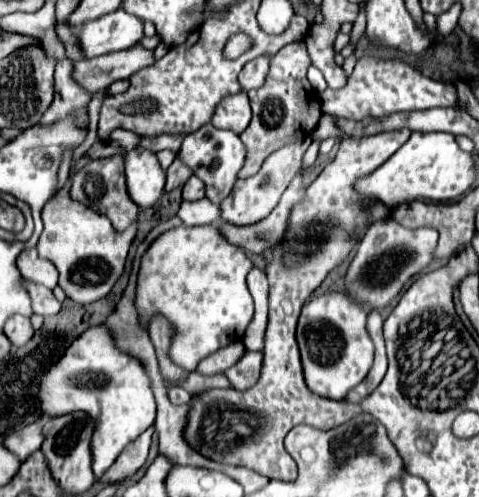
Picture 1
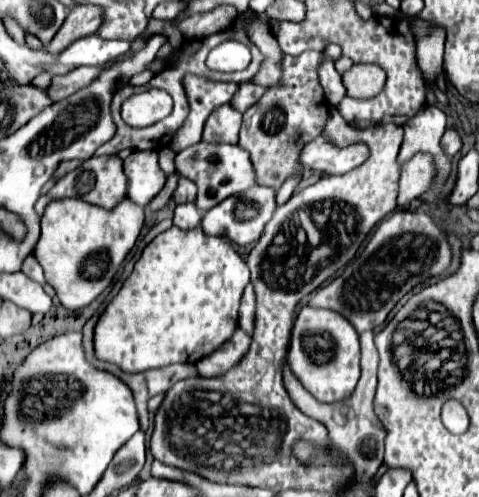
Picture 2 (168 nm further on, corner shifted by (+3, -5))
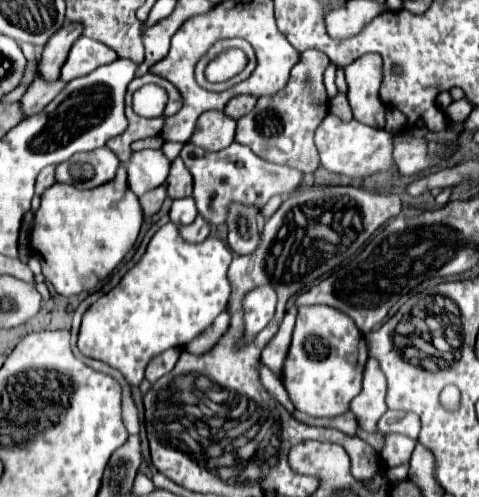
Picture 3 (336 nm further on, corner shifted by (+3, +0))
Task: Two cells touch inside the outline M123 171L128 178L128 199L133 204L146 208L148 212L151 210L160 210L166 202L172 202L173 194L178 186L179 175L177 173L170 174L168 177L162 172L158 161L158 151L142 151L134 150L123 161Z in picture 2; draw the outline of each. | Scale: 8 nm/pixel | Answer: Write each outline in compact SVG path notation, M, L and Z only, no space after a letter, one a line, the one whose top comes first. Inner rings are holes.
M134 150L123 161L123 171L128 178L128 199L143 208L162 190L167 179L160 169L156 150Z
M177 173L170 174L164 183L164 187L162 187L162 190L160 190L156 197L150 201L150 204L148 204L146 210L148 210L148 212L151 210L156 212L156 210L160 210L160 208L162 208L162 206L164 206L168 200L169 203L172 202L173 194L178 186L178 180L179 175L177 175Z

